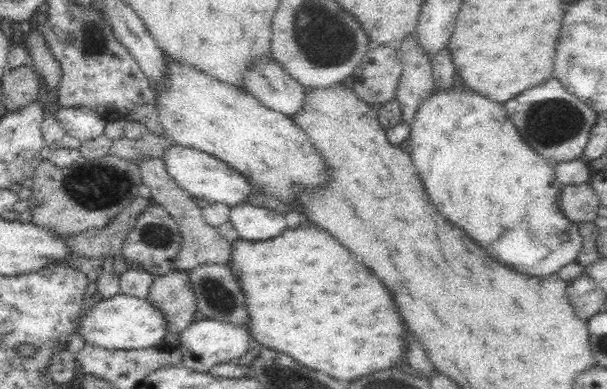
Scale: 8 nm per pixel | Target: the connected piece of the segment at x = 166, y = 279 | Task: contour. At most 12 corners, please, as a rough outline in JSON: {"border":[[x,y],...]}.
{"border":[[187,271],[155,276],[146,299],[165,317],[174,346],[198,310]]}

